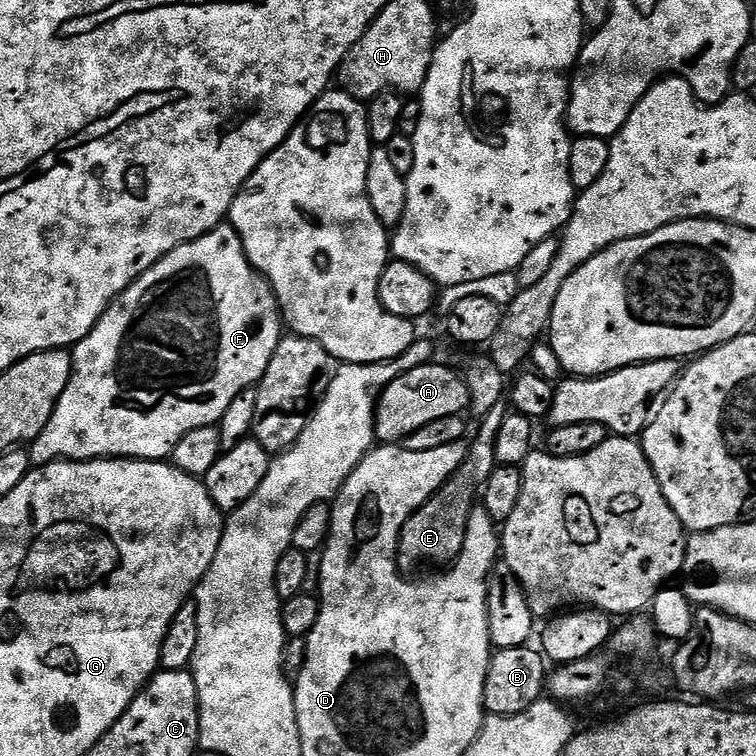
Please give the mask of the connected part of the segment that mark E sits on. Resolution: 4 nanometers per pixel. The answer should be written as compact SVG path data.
M501 399L490 409L479 424L481 424L476 438L472 444L469 443L465 451L464 460L458 470L451 478L420 507L414 515L407 519L400 531L399 542L396 544L396 565L403 573L408 572L422 564L444 564L446 566L455 563L465 546L466 530L468 529L470 514L476 510L476 505L480 496L480 491L484 483L489 480L490 474L497 468L496 448L497 436L502 428L502 422L510 414L510 404L507 399Z

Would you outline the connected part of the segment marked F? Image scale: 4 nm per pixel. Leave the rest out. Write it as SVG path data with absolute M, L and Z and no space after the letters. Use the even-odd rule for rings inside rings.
M225 222L212 232L207 232L205 236L200 236L196 240L186 242L182 246L178 246L170 254L166 254L154 266L150 266L150 270L146 270L141 276L134 281L125 292L116 297L111 304L108 305L106 311L102 314L102 318L92 327L92 333L86 338L82 338L71 349L72 354L72 377L66 386L66 390L62 390L62 398L58 398L58 406L54 406L54 414L50 414L50 422L46 422L46 430L42 430L42 434L38 434L36 440L30 444L30 460L33 465L52 464L55 460L162 460L167 461L172 455L174 446L178 446L178 442L182 442L182 438L186 438L186 434L190 434L190 430L202 430L202 426L210 426L211 424L219 425L222 414L226 414L226 410L230 410L230 402L234 402L234 398L238 398L238 394L242 394L247 390L260 383L260 379L266 374L266 366L270 366L270 358L274 358L274 350L278 346L278 342L282 339L282 317L280 314L280 306L276 302L276 295L272 292L267 280L253 268L252 263L248 261L248 255L244 253L244 247L238 235L232 228L231 223Z

